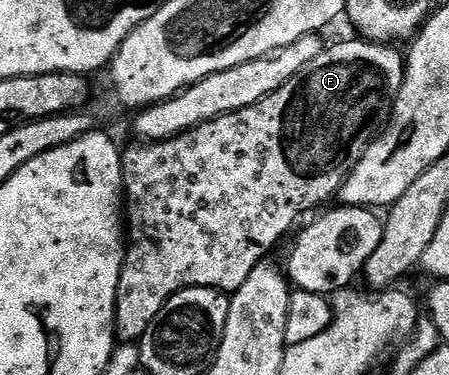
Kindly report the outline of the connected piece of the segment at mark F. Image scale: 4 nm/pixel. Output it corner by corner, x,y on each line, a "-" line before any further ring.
337,42
330,45
299,76
291,76
283,88
271,92
263,100
243,108
239,112
231,112
211,120
207,124
199,124
182,134
176,134
174,138
168,138
162,142
145,142
137,144
141,146
124,147
121,156
121,180
123,194
127,199
127,249
125,251
125,263
121,269
121,279
117,289
117,307
115,308
115,324
117,325
117,337
122,343
140,343
141,338
147,332
149,325
159,316
159,312
167,304
171,296
175,296
181,290
192,286
210,286
213,290
232,292
237,290
255,272
259,263
270,257
273,245
304,216
308,210
316,208
320,202
328,198
336,199
341,192
341,185
347,180
347,176
359,164
363,152
373,143
374,138
385,129
390,116
393,114
393,105
403,88
405,79
406,59
389,44
380,42

